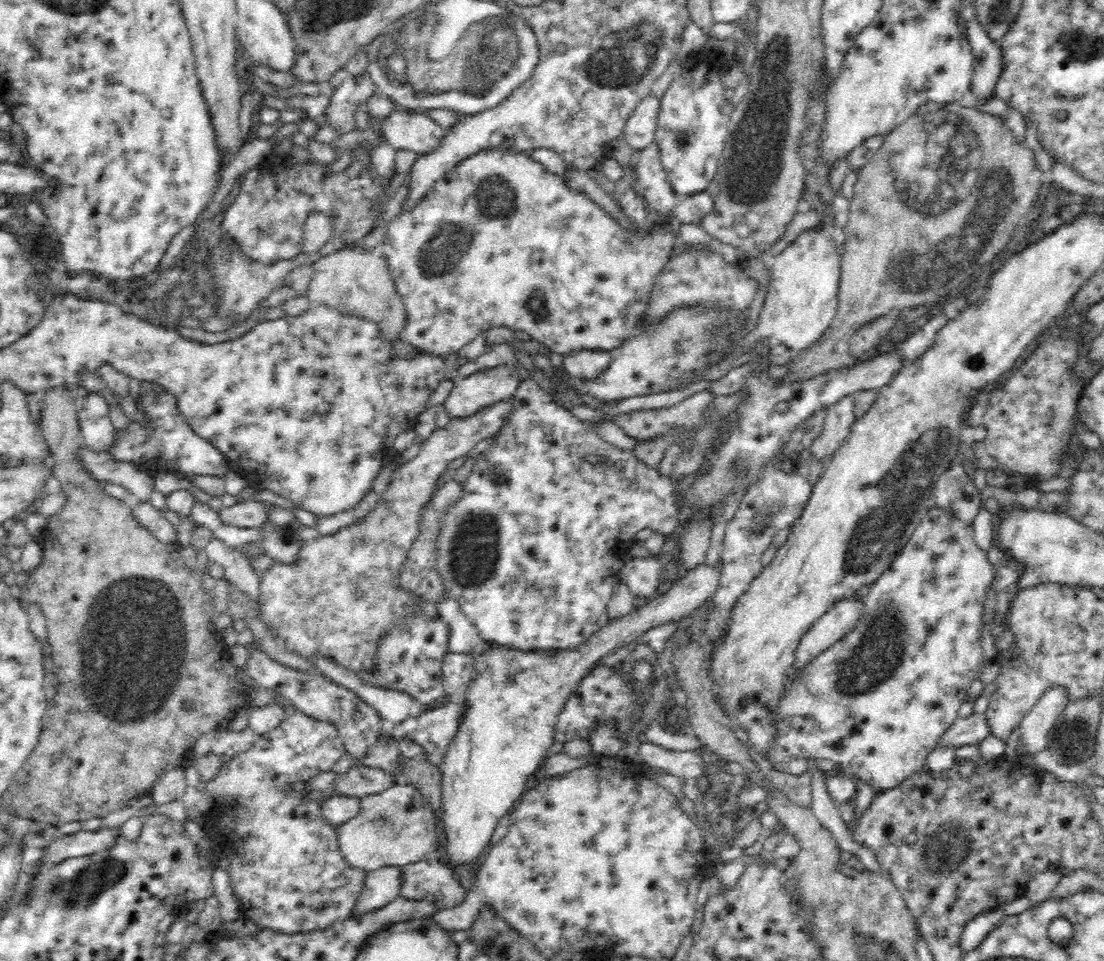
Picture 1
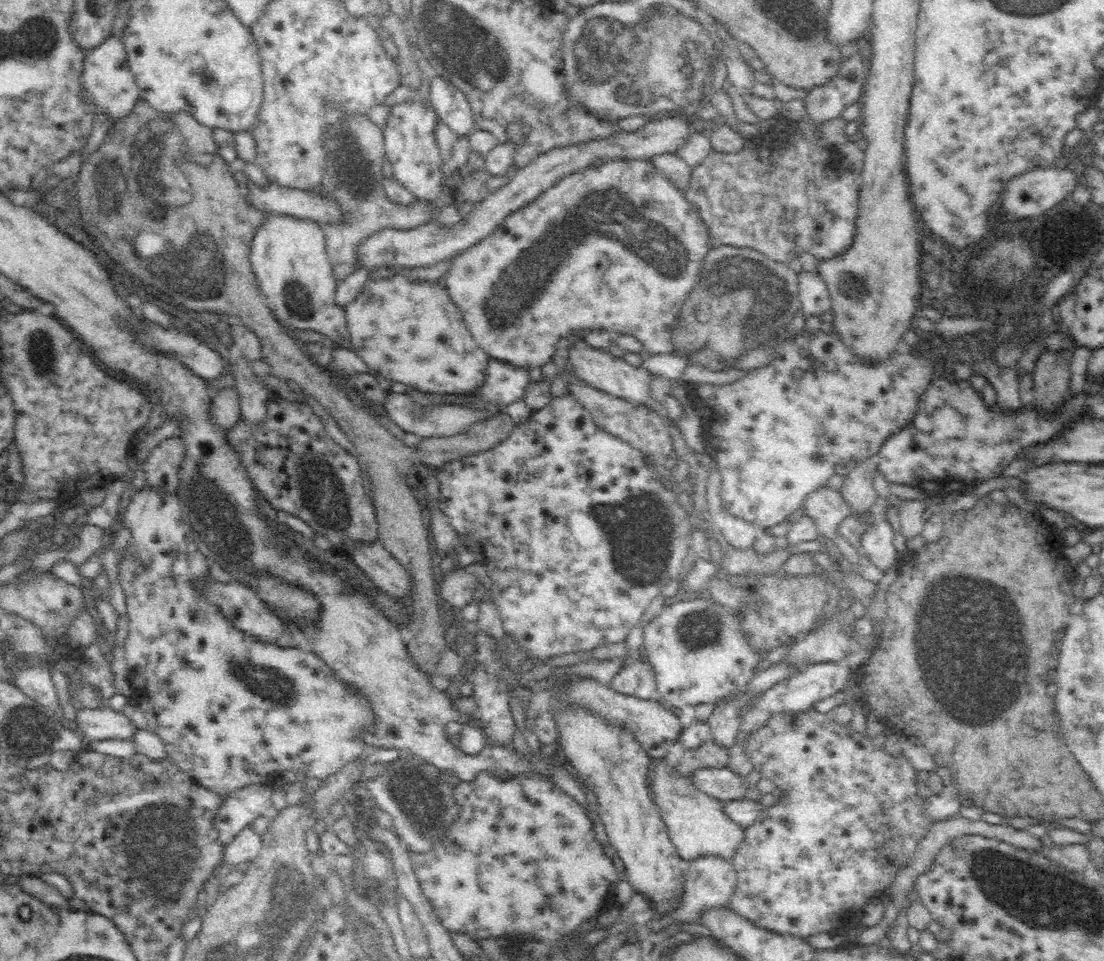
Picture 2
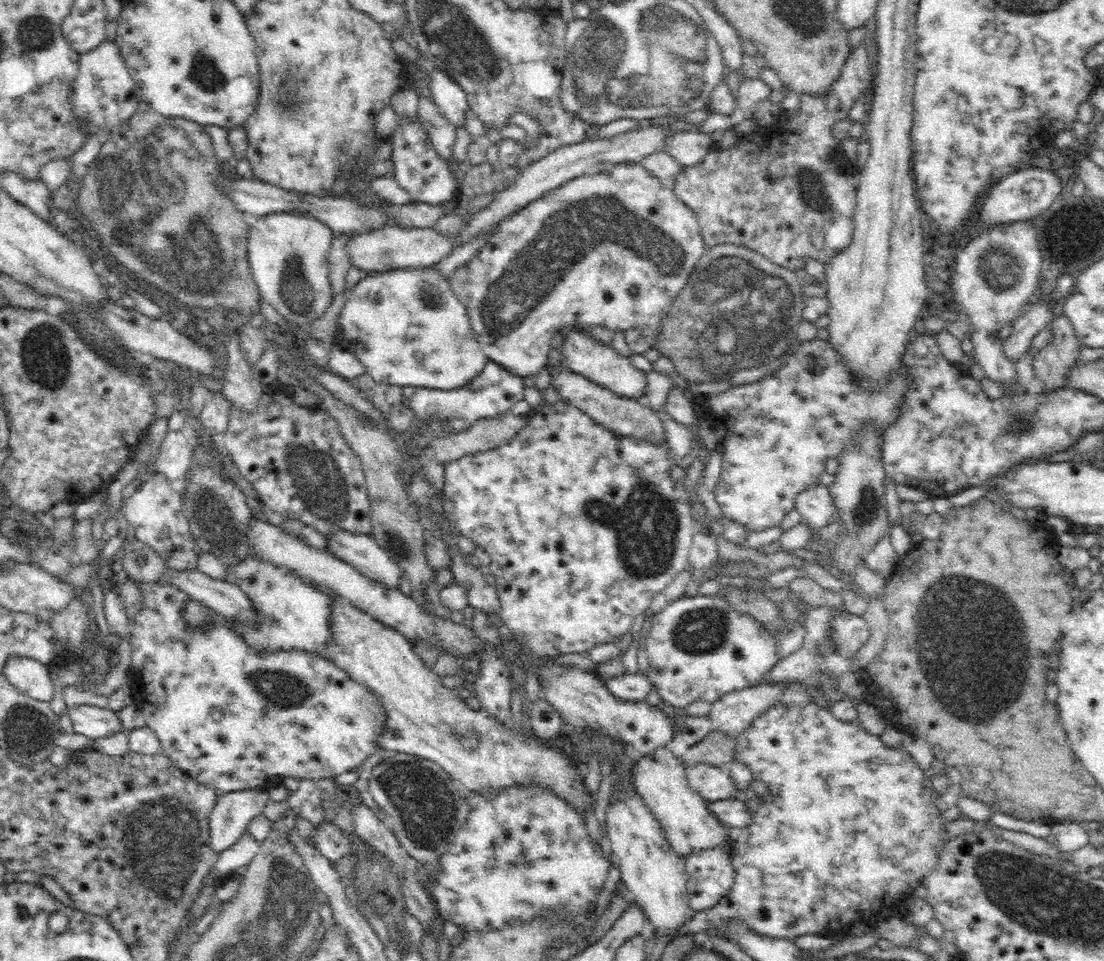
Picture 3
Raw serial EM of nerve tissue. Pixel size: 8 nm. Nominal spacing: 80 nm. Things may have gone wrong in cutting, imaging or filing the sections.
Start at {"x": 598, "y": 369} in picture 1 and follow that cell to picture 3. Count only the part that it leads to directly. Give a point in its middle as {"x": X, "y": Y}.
{"x": 436, "y": 413}

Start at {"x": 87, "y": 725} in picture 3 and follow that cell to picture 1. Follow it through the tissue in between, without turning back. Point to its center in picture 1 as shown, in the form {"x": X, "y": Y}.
{"x": 975, "y": 729}

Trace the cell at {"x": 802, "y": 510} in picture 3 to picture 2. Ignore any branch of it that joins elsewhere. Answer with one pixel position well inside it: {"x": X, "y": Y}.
{"x": 823, "y": 506}

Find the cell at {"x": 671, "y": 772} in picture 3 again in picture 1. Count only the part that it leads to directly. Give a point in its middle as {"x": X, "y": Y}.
{"x": 398, "y": 828}

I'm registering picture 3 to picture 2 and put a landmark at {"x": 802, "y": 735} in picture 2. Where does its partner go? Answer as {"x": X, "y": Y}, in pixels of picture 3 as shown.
{"x": 802, "y": 735}

